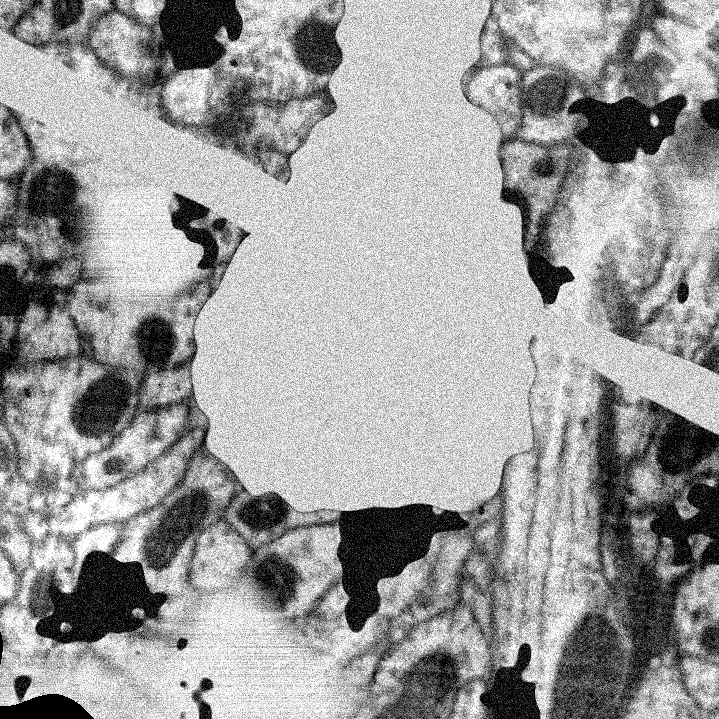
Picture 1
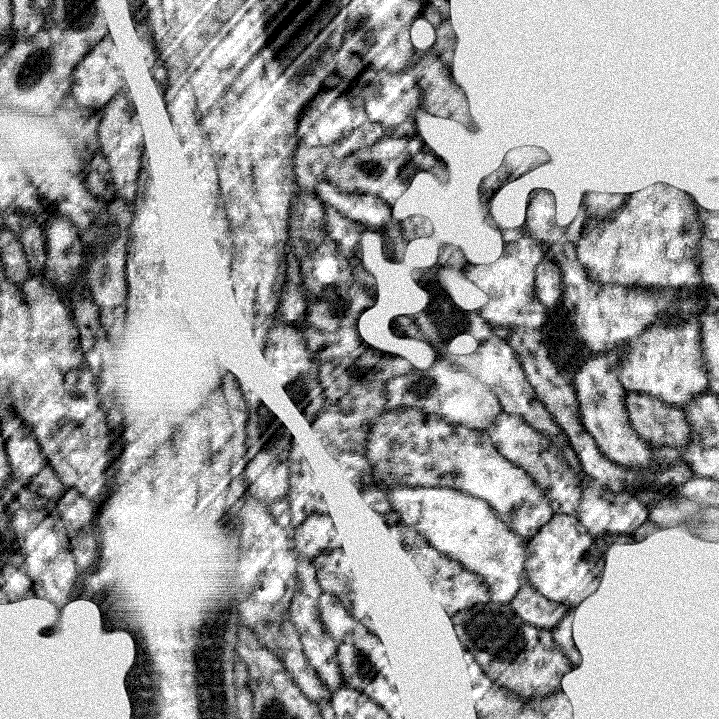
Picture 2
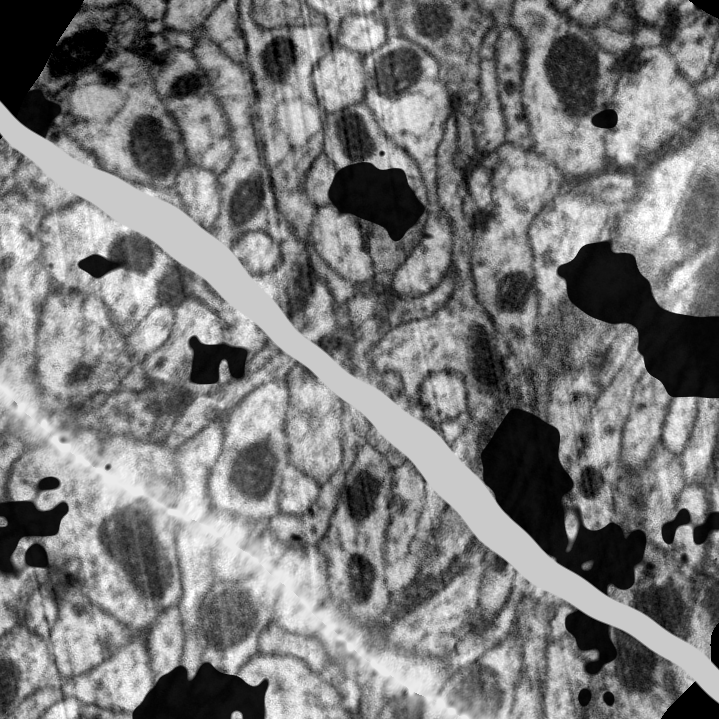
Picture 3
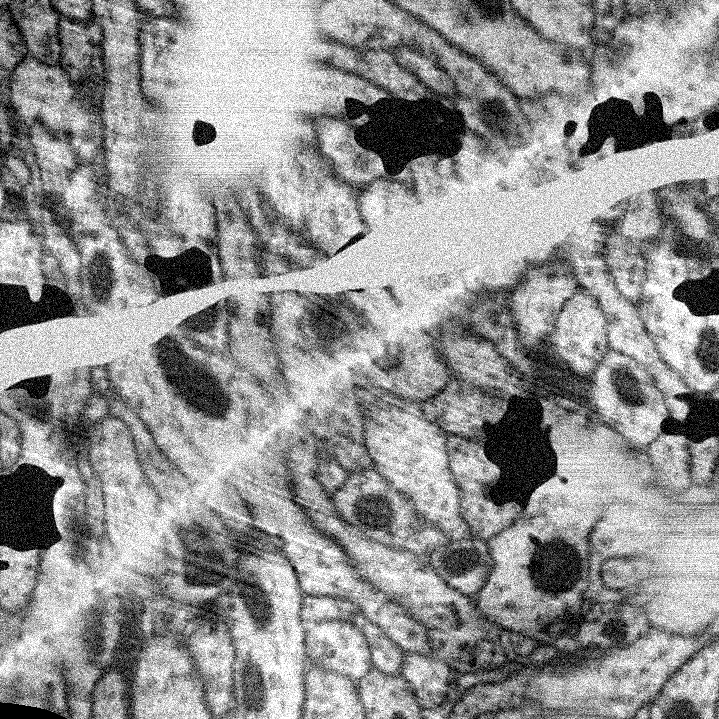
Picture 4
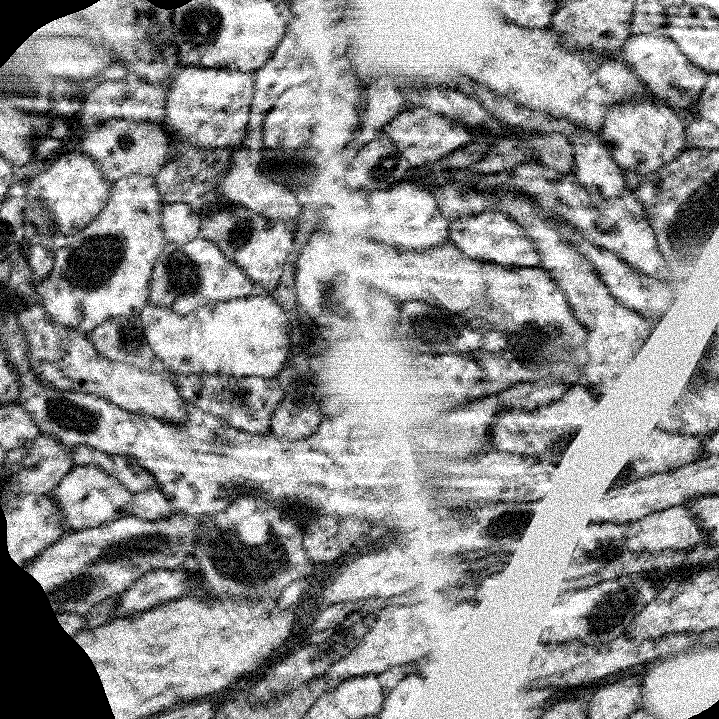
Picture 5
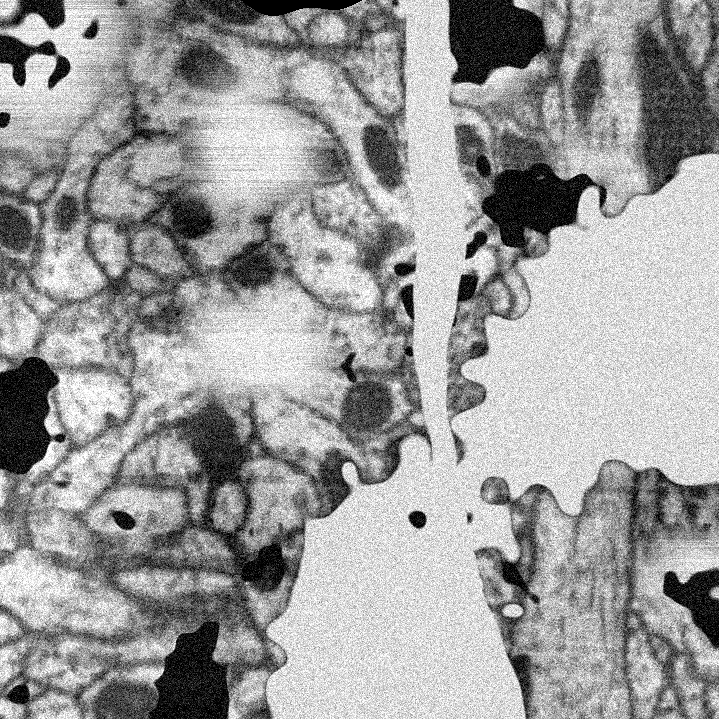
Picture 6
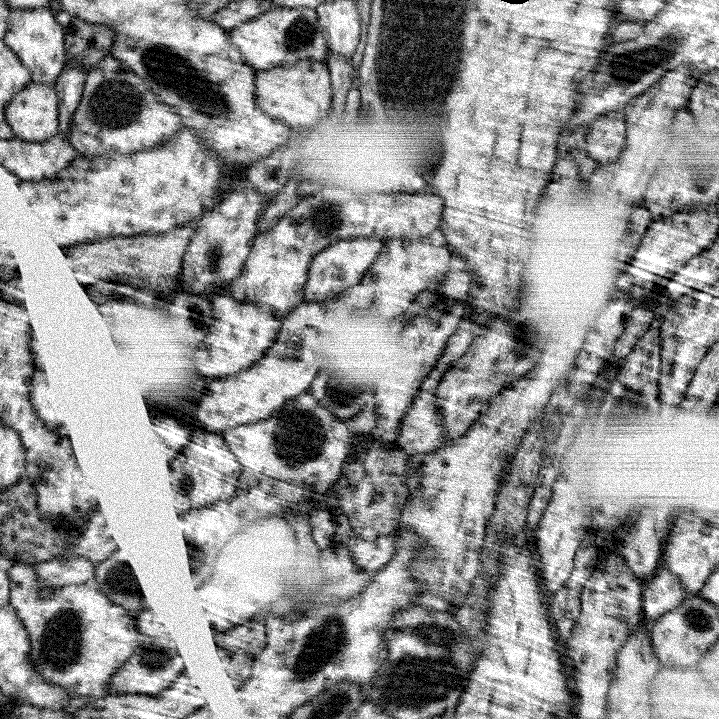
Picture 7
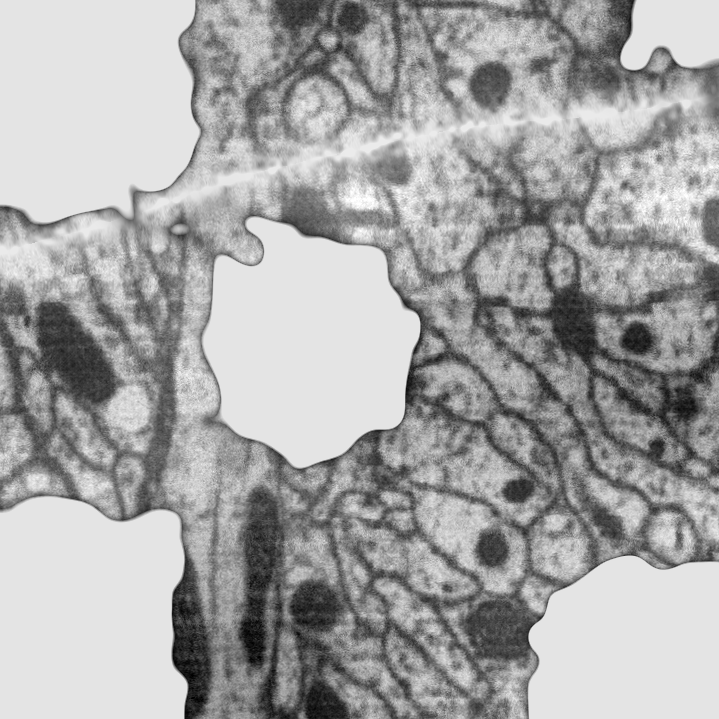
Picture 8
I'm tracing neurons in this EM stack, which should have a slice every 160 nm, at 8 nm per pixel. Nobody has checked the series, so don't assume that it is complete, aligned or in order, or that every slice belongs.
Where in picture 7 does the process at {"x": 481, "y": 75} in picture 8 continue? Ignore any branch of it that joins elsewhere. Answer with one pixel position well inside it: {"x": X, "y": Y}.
{"x": 300, "y": 95}

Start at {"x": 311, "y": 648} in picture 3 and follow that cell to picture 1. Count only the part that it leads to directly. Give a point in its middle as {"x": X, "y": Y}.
{"x": 489, "y": 49}

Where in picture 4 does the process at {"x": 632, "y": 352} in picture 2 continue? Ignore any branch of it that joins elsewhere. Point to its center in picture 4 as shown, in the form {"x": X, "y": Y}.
{"x": 628, "y": 400}

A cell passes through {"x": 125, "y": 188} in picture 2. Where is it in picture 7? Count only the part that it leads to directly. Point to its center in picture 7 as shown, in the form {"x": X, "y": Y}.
{"x": 566, "y": 185}

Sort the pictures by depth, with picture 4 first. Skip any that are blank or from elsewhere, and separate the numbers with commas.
4, 5, 7, 6, 2, 8, 1, 3

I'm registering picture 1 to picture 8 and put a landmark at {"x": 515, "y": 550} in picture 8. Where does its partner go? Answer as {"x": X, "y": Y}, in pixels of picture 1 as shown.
{"x": 256, "y": 568}

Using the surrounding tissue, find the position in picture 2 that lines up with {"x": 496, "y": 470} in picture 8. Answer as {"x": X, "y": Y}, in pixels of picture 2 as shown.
{"x": 497, "y": 480}

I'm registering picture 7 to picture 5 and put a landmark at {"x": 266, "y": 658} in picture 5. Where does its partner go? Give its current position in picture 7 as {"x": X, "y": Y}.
{"x": 546, "y": 708}

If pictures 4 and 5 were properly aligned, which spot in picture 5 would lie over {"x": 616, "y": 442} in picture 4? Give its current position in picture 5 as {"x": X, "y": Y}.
{"x": 182, "y": 144}

